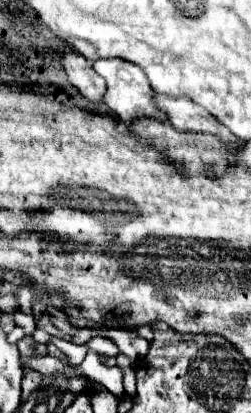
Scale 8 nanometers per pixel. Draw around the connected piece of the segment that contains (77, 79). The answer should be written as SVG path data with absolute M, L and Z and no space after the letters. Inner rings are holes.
M67 51L63 53L63 69L69 77L69 83L75 85L81 95L83 95L83 89L85 89L85 95L89 101L93 103L99 103L105 95L105 81L95 73L93 65L79 53L75 51Z

